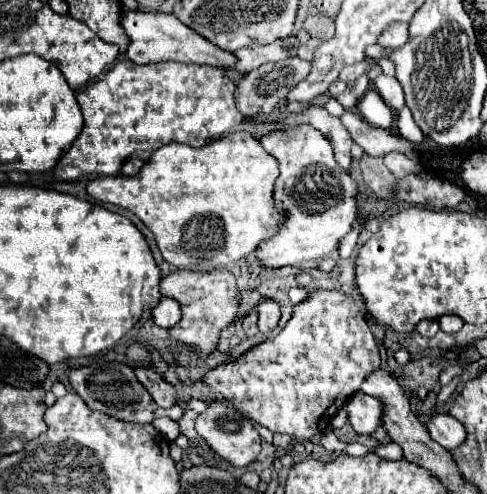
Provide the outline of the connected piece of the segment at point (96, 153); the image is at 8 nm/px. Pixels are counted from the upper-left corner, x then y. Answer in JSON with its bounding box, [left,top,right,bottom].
[53,61,243,179]

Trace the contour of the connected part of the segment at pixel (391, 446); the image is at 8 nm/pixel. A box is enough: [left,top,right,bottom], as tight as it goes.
[375,443,403,459]

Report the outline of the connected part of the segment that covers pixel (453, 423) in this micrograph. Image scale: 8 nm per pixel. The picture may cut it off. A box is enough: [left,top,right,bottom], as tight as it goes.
[427,413,467,449]

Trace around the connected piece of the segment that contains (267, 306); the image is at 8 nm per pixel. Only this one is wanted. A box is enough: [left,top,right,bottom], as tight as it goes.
[257,299,279,333]

